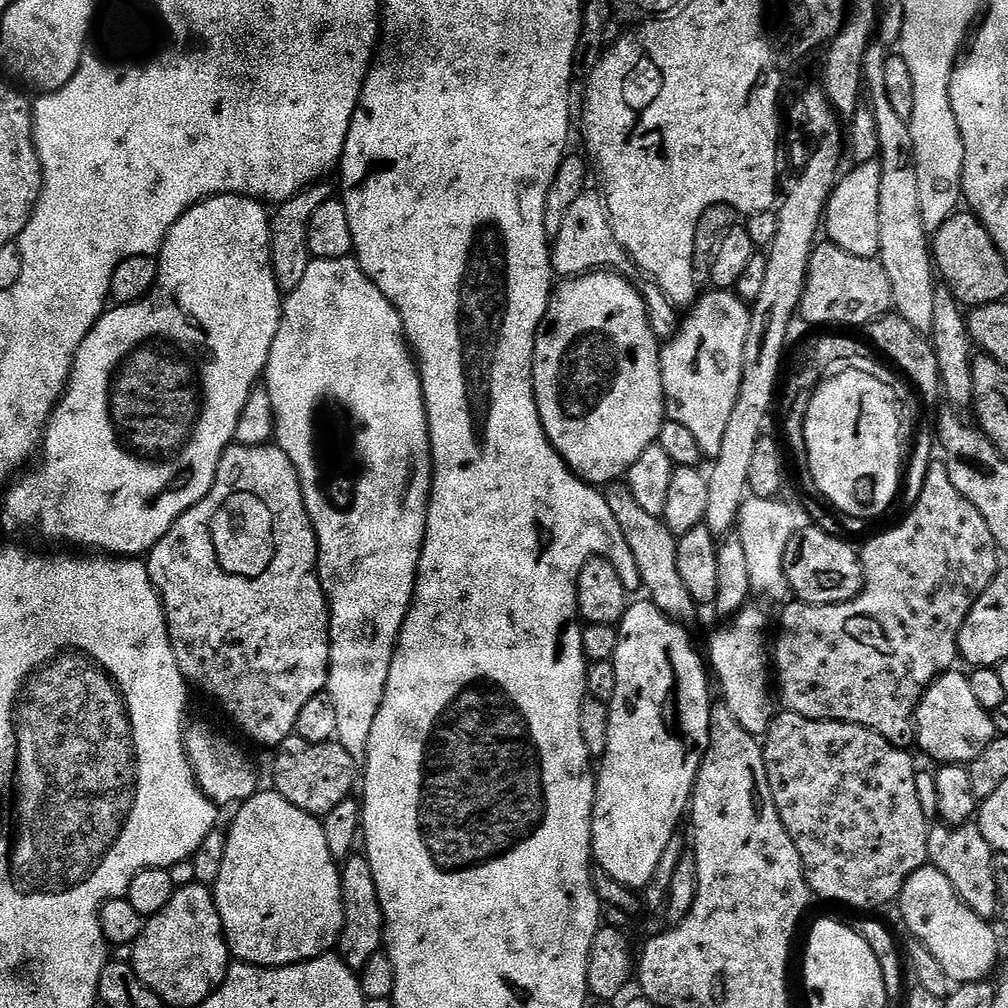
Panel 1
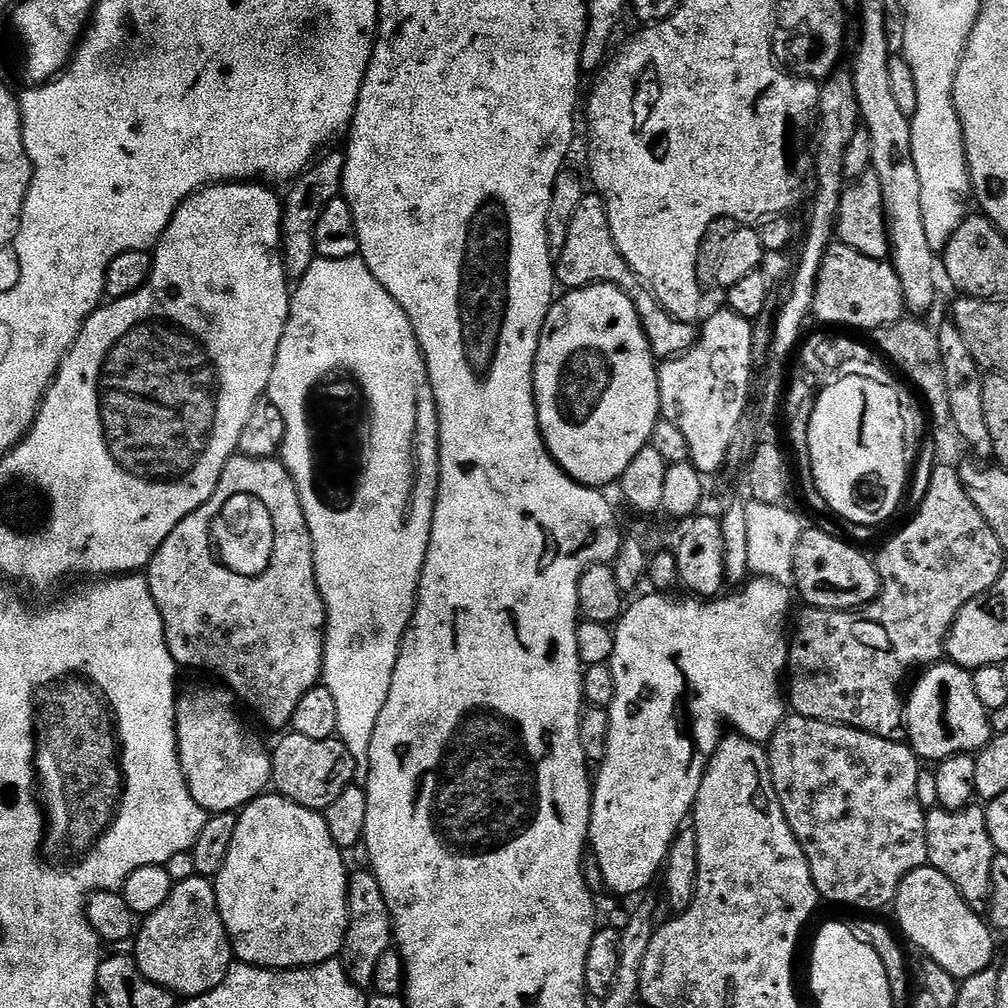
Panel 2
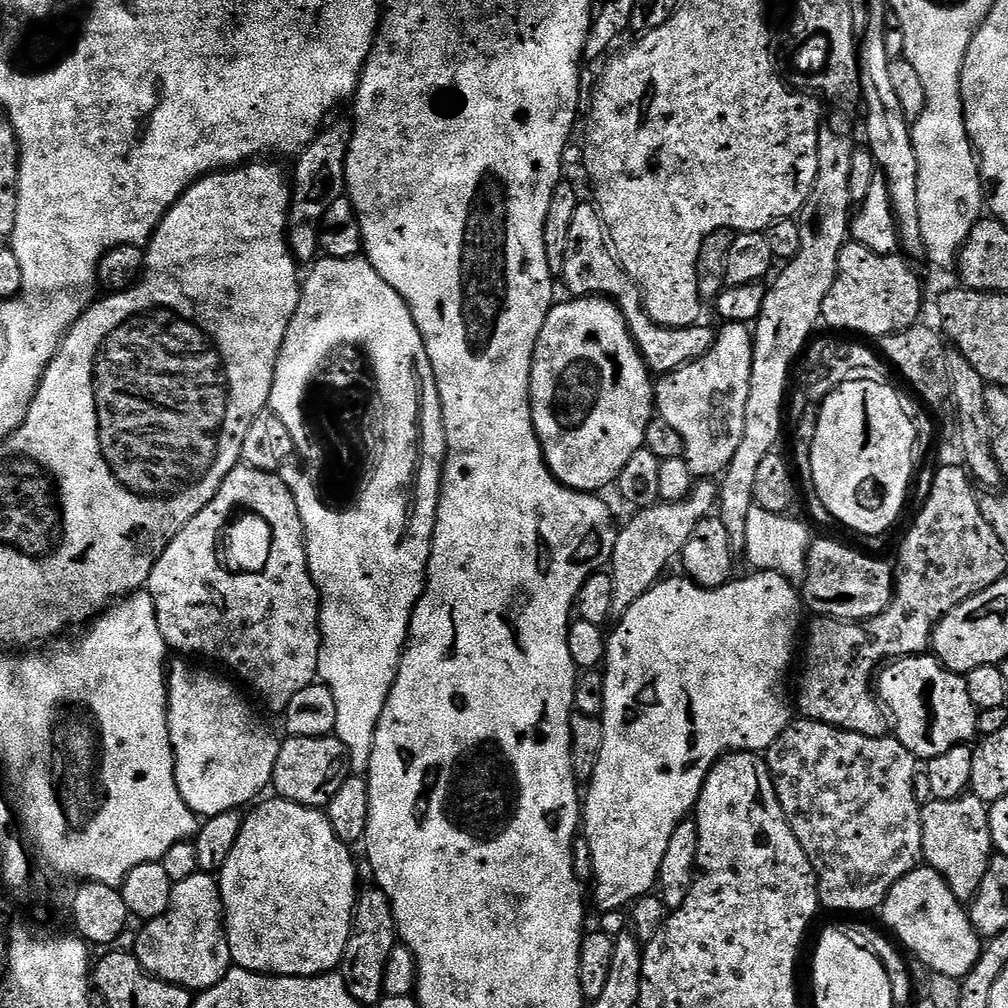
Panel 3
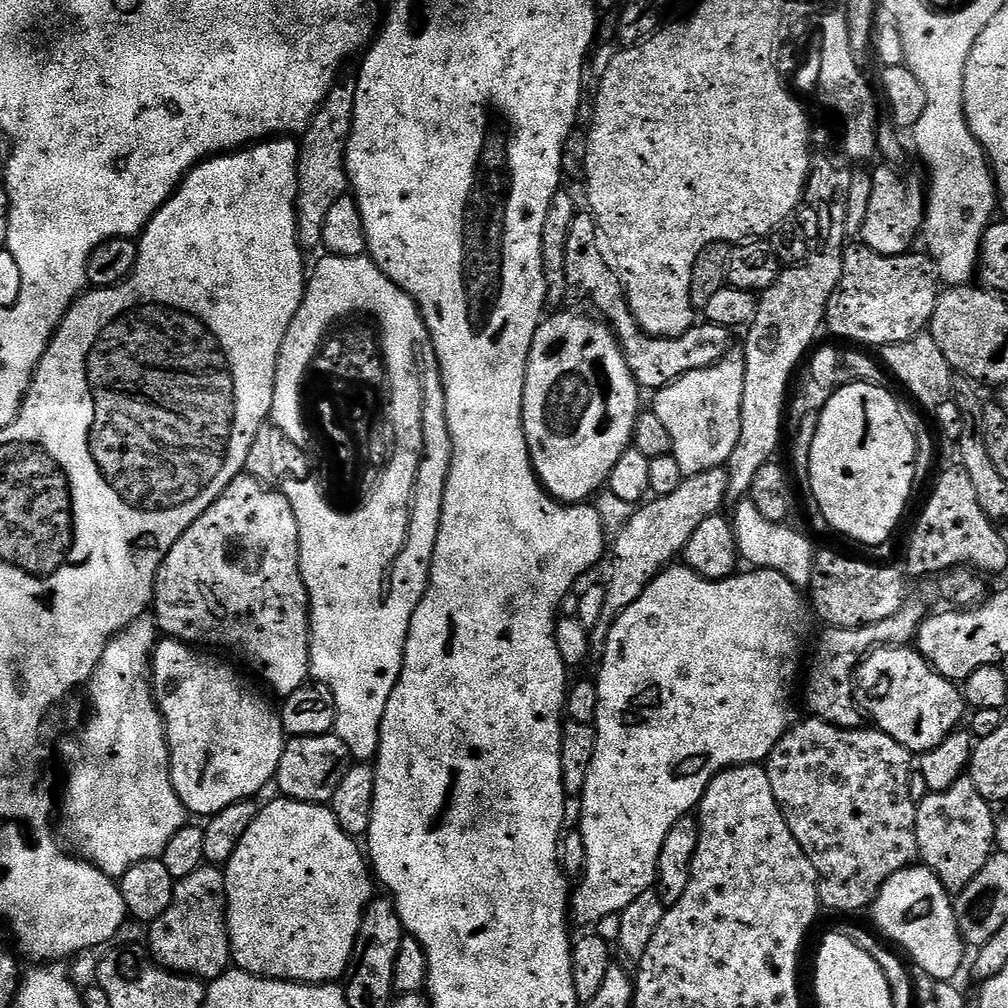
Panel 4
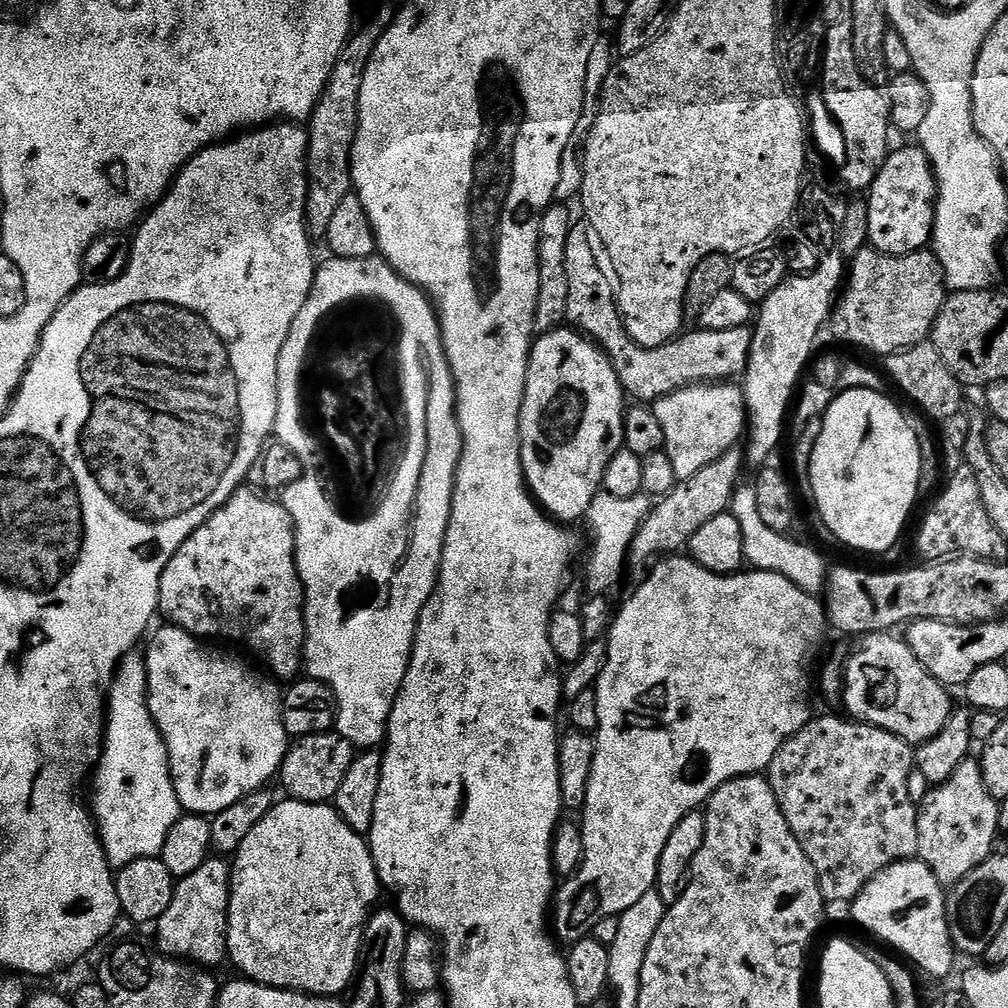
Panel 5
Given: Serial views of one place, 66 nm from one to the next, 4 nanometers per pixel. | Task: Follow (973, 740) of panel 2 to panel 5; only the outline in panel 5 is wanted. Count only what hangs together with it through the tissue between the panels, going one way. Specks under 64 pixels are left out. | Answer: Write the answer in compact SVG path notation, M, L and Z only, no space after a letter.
M874 632L859 641L860 649L851 657L847 657L844 665L844 691L842 705L849 717L857 722L872 724L876 728L886 730L910 745L921 744L938 734L946 724L954 707L954 701L948 697L949 689L939 684L934 677L914 658L914 650L910 650L907 639L900 640L896 634Z

